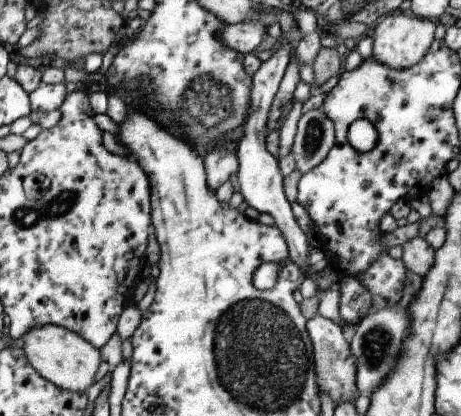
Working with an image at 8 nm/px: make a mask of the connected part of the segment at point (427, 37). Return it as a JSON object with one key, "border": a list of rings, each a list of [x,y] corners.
{"border":[[[401,13],[387,14],[385,18],[380,18],[378,22],[373,28],[372,56],[389,68],[404,69],[418,63],[433,42],[433,31],[436,25],[429,19],[420,19],[415,15],[405,16]]]}

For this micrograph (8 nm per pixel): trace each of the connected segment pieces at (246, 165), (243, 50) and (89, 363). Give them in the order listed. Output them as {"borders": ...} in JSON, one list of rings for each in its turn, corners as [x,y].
{"borders":[[[[281,38],[277,40],[280,48],[276,50],[267,60],[261,62],[258,70],[252,75],[247,119],[242,124],[242,136],[238,142],[236,155],[238,158],[237,180],[238,190],[242,194],[244,201],[251,210],[259,214],[269,214],[273,218],[274,225],[285,239],[290,259],[302,270],[307,268],[306,256],[309,246],[305,241],[305,233],[297,226],[290,204],[285,199],[283,188],[281,187],[281,176],[278,162],[265,147],[265,136],[268,121],[268,114],[273,97],[277,92],[284,70],[288,65],[289,46]]],[[[255,21],[234,25],[223,23],[218,32],[218,39],[223,46],[238,52],[240,55],[245,55],[252,53],[252,50],[257,48],[257,44],[267,36],[266,28]]],[[[44,324],[29,327],[20,338],[21,350],[27,362],[47,382],[54,384],[57,388],[77,392],[85,392],[85,389],[93,382],[95,371],[101,362],[100,352],[78,334],[60,326]]]]}

